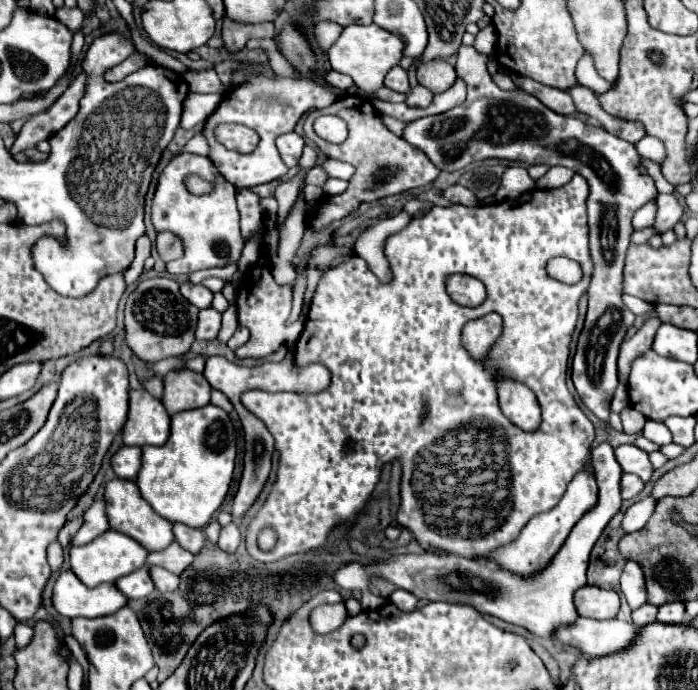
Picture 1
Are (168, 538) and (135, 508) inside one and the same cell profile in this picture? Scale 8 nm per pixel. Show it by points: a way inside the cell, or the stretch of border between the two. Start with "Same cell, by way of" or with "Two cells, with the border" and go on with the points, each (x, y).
Same cell, by way of (148, 529)

